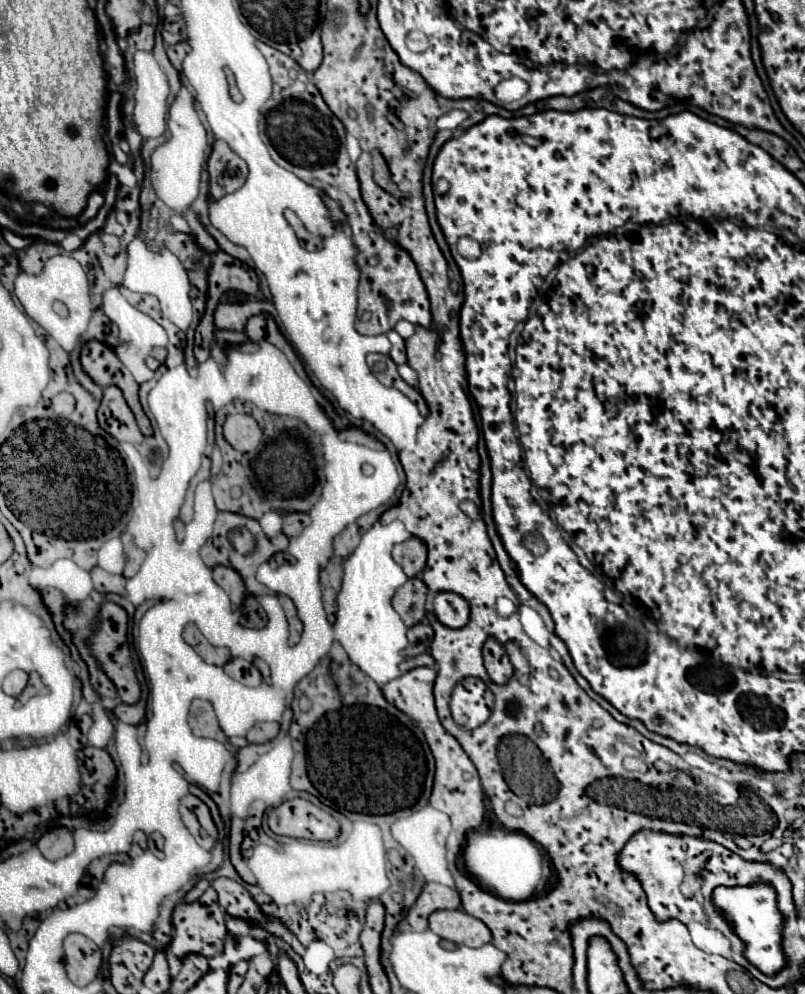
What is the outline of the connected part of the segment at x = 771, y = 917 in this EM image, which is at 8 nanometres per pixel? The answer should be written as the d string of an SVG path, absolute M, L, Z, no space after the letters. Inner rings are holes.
M767 884L755 886L741 886L741 888L725 888L719 886L713 892L713 902L721 908L727 920L733 924L737 936L747 944L745 956L753 966L757 966L765 974L775 974L785 966L785 958L781 952L781 926L783 918L777 910L777 896L775 890Z

